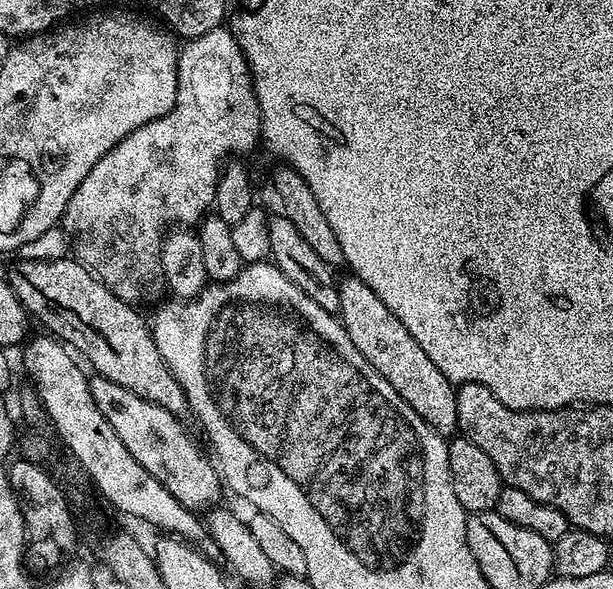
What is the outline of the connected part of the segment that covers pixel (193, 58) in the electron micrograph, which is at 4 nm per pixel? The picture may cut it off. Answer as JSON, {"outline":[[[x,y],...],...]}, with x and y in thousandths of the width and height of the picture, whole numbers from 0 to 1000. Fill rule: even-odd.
{"outline":[[[377,49],[344,51],[321,65],[305,66],[292,80],[292,97],[287,100],[287,134],[290,136],[290,156],[287,158],[287,175],[281,188],[245,211],[232,211],[217,228],[201,234],[186,251],[179,251],[179,258],[173,258],[173,265],[166,265],[166,272],[160,272],[160,278],[153,278],[153,285],[147,285],[140,306],[134,306],[134,312],[127,312],[121,333],[114,333],[114,346],[108,346],[108,360],[101,372],[101,389],[114,406],[114,418],[122,436],[135,445],[163,477],[173,482],[173,489],[179,489],[179,496],[186,496],[186,503],[192,503],[201,513],[217,516],[248,513],[259,503],[261,492],[264,499],[268,463],[261,453],[261,418],[268,413],[271,392],[282,380],[292,380],[300,387],[318,385],[328,368],[338,365],[347,355],[352,341],[352,307],[367,270],[374,263],[398,265],[392,261],[408,260],[416,251],[418,241],[421,248],[427,234],[424,224],[424,178],[411,148],[411,124],[405,121],[405,105],[398,98],[395,81],[382,68]]]}

